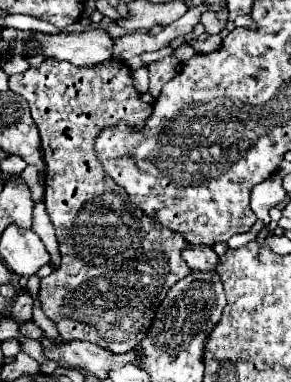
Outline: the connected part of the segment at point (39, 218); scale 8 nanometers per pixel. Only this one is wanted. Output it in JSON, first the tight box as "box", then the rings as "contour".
{"box":[32,203,60,267],"contour":[[[36,203],[34,205],[34,225],[32,229],[42,237],[42,241],[46,243],[46,249],[50,253],[50,265],[58,267],[60,265],[60,251],[58,251],[58,241],[54,235],[54,225],[50,223],[50,217],[46,213],[44,203]]]}

